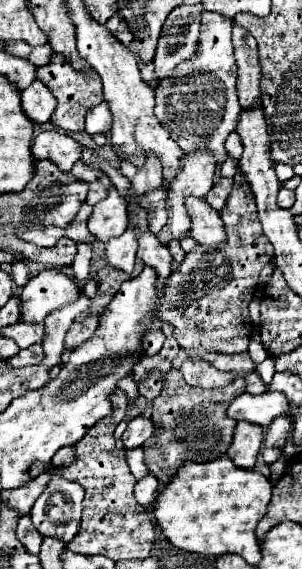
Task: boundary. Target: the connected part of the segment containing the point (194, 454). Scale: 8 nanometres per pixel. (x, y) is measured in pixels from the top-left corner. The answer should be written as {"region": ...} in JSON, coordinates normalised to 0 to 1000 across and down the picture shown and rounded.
{"region":[[[596,615],[596,622],[576,629],[570,636],[570,650],[543,671],[543,685],[536,692],[510,703],[503,710],[503,738],[510,745],[543,745],[543,763],[523,766],[503,780],[477,780],[477,812],[497,822],[497,833],[510,833],[536,851],[556,851],[563,840],[589,830],[589,822],[616,812],[616,808],[656,808],[656,812],[682,812],[702,805],[735,801],[762,777],[768,777],[768,763],[775,763],[775,749],[781,738],[748,731],[748,710],[762,710],[762,703],[775,703],[788,692],[808,689],[808,661],[815,650],[841,650],[841,636],[815,626],[735,626],[735,629],[675,629],[682,636],[695,636],[709,647],[722,650],[748,650],[748,654],[775,654],[781,664],[755,682],[702,682],[702,685],[669,685],[669,682],[636,682],[616,678],[603,657],[596,657],[596,640],[603,633],[616,633],[616,615]]]}

